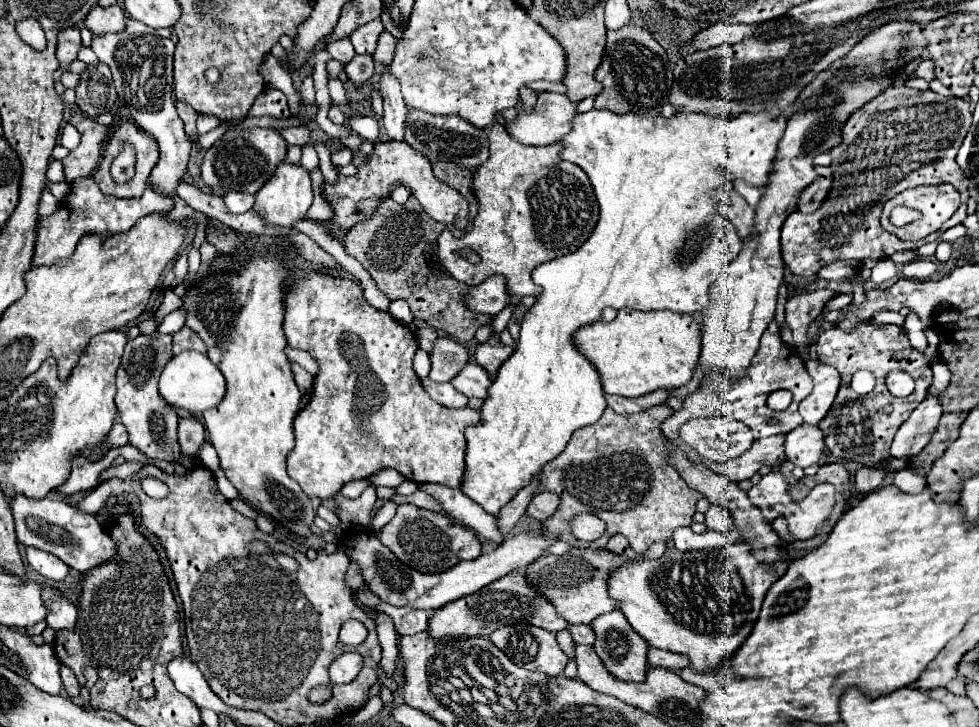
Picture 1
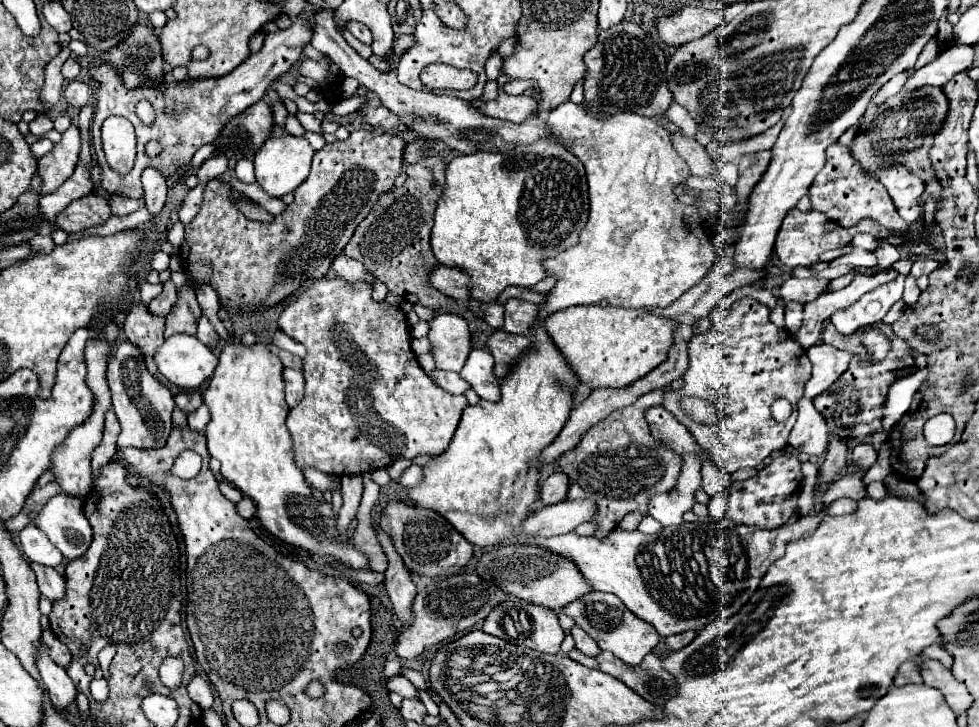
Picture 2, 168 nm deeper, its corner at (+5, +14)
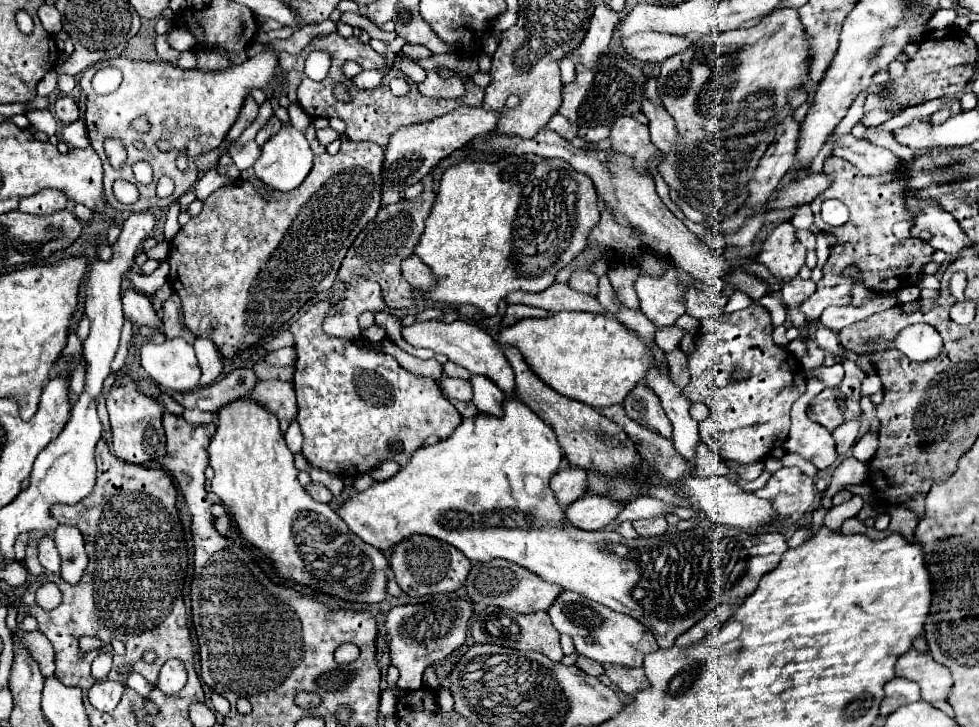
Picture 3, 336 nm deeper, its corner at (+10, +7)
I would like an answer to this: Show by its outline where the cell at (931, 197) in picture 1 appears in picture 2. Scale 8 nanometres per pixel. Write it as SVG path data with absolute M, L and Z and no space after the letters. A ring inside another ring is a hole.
M831 144L827 148L827 162L817 174L813 186L809 188L813 210L823 212L827 218L833 218L833 222L839 222L841 226L855 226L863 218L871 218L881 226L881 240L887 240L895 248L901 248L909 244L909 224L901 220L897 214L895 204L891 202L885 187L874 177L870 176L861 164L851 156L851 150L841 144Z

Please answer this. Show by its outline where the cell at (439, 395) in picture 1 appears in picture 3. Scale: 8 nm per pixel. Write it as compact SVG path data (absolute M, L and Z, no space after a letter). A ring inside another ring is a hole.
M442 377L440 379L440 387L450 399L458 399L458 401L470 401L472 399L472 387L468 385L466 379Z

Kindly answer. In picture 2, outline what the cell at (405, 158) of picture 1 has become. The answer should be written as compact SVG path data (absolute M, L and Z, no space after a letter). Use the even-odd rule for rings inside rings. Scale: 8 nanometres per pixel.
M357 130L351 132L347 140L325 144L315 152L309 178L293 192L295 200L287 206L283 214L273 216L273 222L253 222L239 214L237 206L229 202L229 194L233 188L219 180L209 180L203 194L203 206L199 214L185 226L185 240L181 244L181 264L187 266L195 262L211 264L211 288L219 294L219 302L235 312L251 310L255 306L273 308L291 294L295 294L309 278L327 276L335 254L341 254L353 236L355 228L369 214L373 204L381 194L393 188L395 178L403 166L403 150L405 140L375 130Z

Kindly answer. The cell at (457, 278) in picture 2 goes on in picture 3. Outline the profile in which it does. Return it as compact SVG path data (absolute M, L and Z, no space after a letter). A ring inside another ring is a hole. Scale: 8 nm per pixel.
M416 255L408 257L406 261L402 261L402 275L404 275L404 279L406 279L416 291L422 291L422 293L430 291L430 289L438 283L438 279L436 279L434 273L430 271L430 267L426 267Z

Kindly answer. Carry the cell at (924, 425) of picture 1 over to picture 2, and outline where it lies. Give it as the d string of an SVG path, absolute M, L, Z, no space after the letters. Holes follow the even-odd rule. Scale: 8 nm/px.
M885 442L883 448L881 448L881 452L879 452L877 462L865 472L863 484L867 486L873 480L885 480L885 476L889 476L889 474L891 474L891 466L889 466L889 444Z

